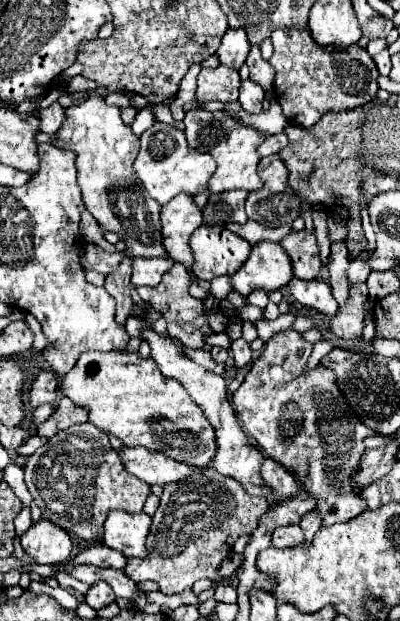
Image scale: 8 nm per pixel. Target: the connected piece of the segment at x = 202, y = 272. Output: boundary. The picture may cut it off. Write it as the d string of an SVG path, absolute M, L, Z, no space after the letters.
M201 226L189 240L193 274L199 280L231 276L249 258L251 244L221 226Z

